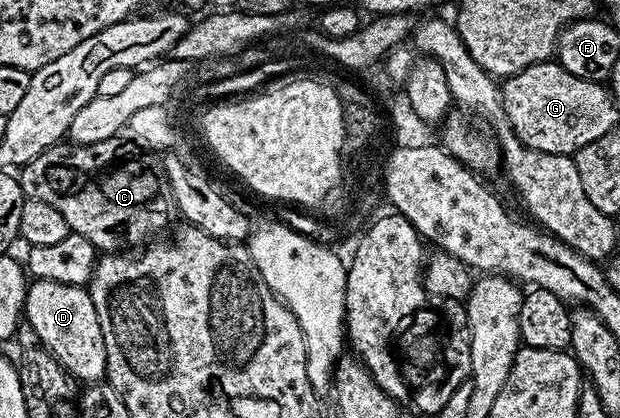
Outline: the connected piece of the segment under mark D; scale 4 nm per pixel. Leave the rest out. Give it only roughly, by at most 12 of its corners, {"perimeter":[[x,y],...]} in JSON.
{"perimeter":[[33,278],[23,318],[69,376],[100,381],[106,345],[83,286]]}

